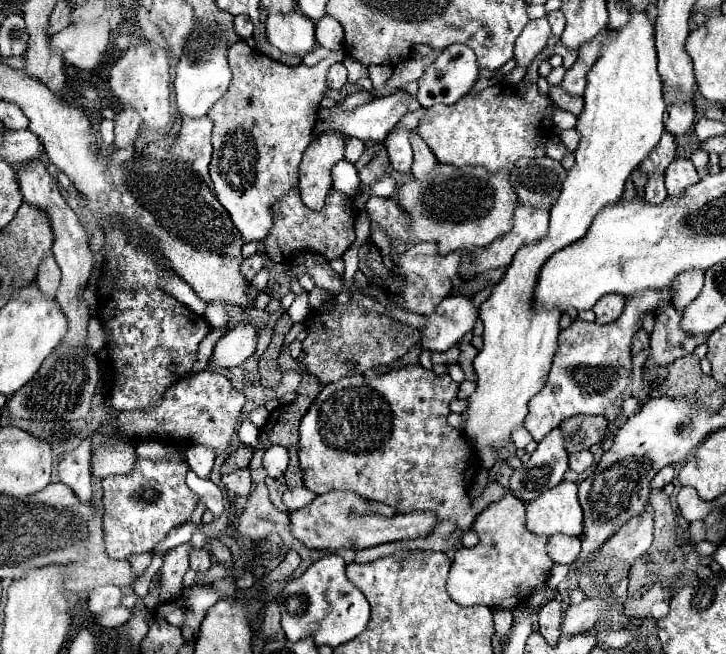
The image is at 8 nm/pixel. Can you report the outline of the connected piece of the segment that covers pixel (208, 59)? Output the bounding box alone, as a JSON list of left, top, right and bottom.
[175,32,231,118]

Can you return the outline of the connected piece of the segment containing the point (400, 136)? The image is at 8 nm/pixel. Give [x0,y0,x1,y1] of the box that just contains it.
[385,128,413,172]

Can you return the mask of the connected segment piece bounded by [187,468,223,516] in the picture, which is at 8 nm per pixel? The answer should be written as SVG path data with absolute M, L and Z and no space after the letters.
M191 468L187 470L187 484L191 486L193 492L199 494L199 500L213 512L213 516L219 516L223 512L223 496L221 496L221 490L211 482L211 480L205 480L205 478L199 478Z

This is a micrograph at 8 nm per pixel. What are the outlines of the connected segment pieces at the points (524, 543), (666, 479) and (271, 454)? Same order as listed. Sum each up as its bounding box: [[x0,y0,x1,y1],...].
[[447,490,553,610],[651,466,675,490],[263,446,289,478]]

